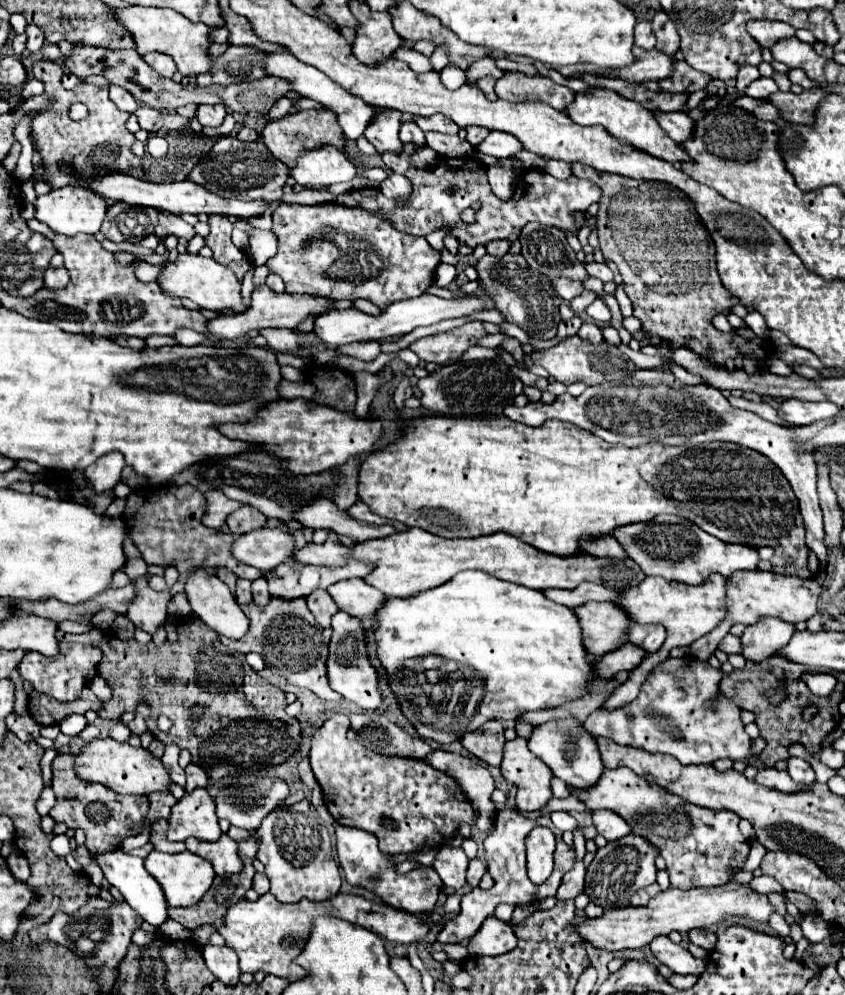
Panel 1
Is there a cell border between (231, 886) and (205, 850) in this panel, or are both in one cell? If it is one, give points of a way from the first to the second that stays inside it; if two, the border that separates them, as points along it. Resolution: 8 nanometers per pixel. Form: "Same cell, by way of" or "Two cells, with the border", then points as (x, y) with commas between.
Two cells, with the border (216, 875), (222, 877), (240, 872), (242, 870), (242, 858), (239, 856), (238, 853), (238, 843)

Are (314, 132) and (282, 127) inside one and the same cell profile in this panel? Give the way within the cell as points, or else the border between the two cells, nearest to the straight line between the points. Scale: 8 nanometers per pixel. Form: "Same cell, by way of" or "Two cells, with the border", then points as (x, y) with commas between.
Same cell, by way of (298, 125)

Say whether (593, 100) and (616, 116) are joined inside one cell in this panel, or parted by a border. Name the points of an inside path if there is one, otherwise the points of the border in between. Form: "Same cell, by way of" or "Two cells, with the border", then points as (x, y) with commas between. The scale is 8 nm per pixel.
Same cell, by way of (606, 107)

